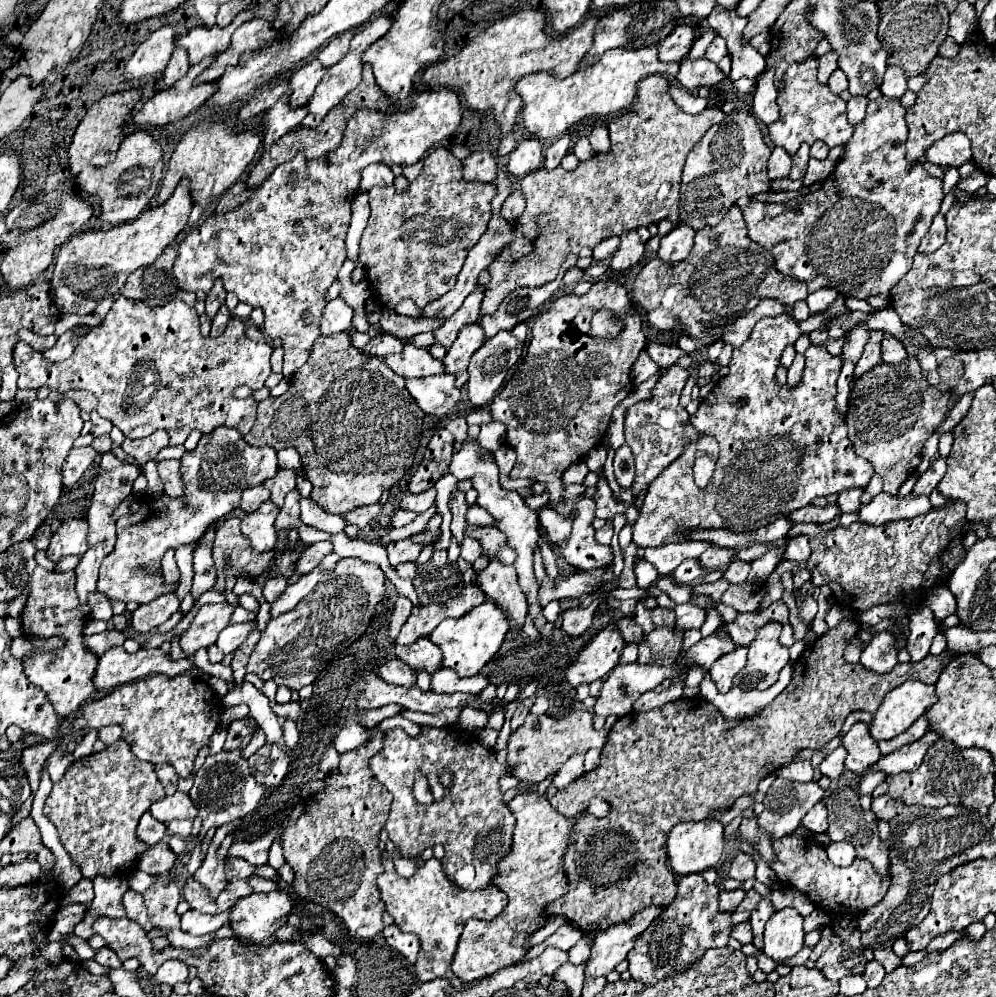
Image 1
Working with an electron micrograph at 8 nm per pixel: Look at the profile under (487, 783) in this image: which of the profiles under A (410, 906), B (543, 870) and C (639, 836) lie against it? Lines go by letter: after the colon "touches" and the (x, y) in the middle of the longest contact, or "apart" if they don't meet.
A: touches (444, 871)
B: touches (511, 845)
C: apart

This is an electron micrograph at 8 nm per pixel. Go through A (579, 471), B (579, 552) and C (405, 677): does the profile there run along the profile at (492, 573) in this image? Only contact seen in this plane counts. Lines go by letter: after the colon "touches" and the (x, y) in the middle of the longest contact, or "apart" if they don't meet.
A: apart
B: apart
C: apart

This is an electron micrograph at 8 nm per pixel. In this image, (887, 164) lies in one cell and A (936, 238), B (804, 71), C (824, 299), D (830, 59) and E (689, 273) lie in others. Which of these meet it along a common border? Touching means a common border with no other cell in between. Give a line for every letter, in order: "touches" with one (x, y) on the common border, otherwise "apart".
A: touches (926, 232)
B: touches (850, 136)
C: touches (825, 287)
D: apart
E: touches (771, 254)

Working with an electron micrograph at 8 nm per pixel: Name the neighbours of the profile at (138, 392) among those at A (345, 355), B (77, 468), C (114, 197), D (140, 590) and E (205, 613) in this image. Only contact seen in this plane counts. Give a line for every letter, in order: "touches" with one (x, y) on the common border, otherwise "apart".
A: touches (254, 420)
B: apart
C: apart
D: touches (226, 427)
E: apart

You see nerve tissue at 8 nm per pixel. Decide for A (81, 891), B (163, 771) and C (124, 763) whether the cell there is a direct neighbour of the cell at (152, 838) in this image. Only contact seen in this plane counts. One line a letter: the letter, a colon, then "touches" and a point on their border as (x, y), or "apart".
A: apart
B: apart
C: touches (136, 828)

